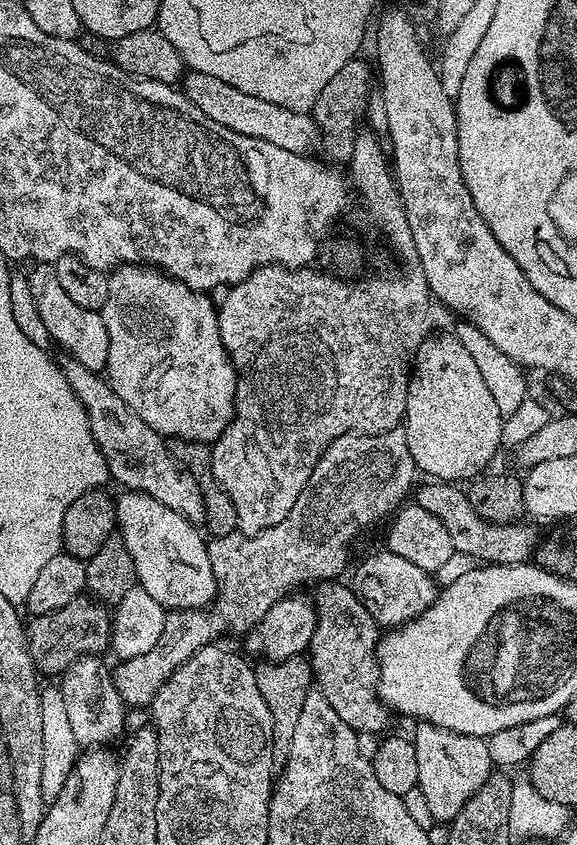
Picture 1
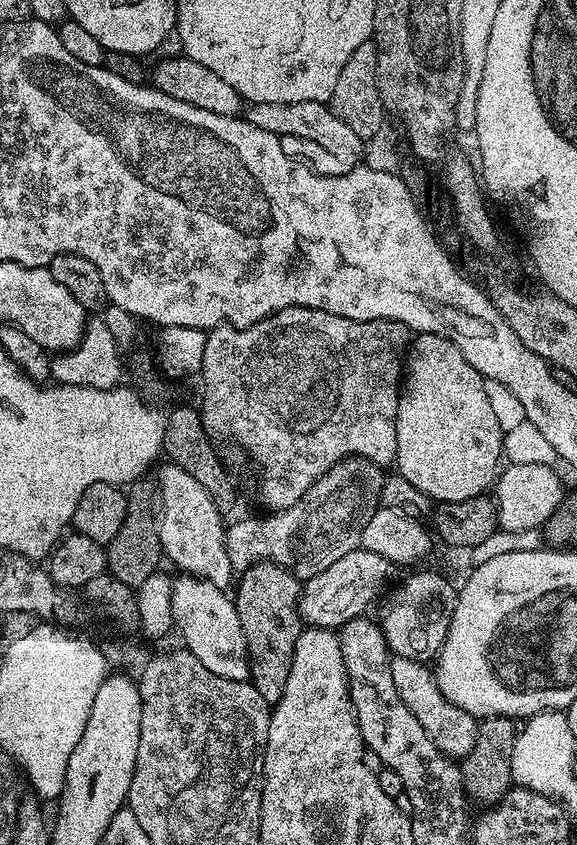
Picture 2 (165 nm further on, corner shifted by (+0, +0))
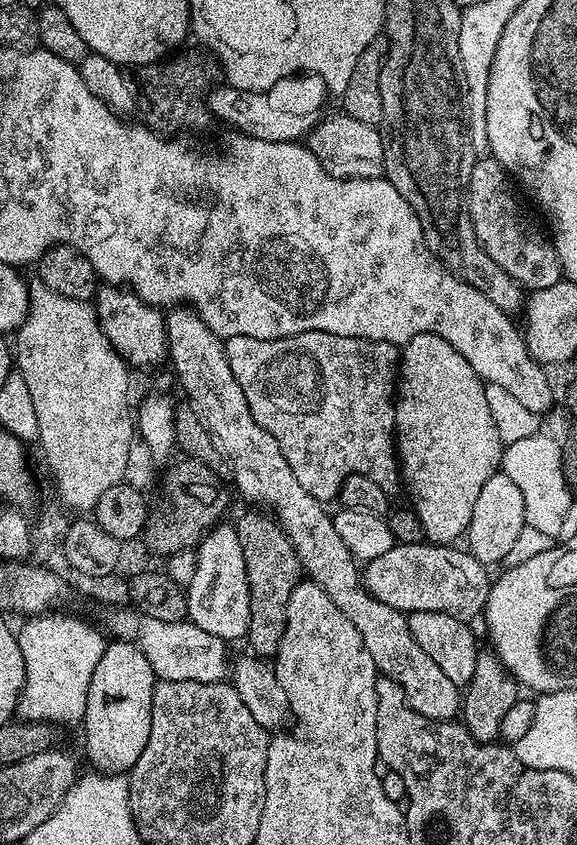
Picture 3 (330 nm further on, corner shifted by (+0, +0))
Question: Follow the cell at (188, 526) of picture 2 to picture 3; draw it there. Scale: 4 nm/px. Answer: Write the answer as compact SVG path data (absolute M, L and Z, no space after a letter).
M221 522L206 532L194 549L198 566L194 578L186 585L188 619L198 630L214 634L225 642L243 641L250 626L250 594L246 578L246 558L242 558L242 546L231 523Z

